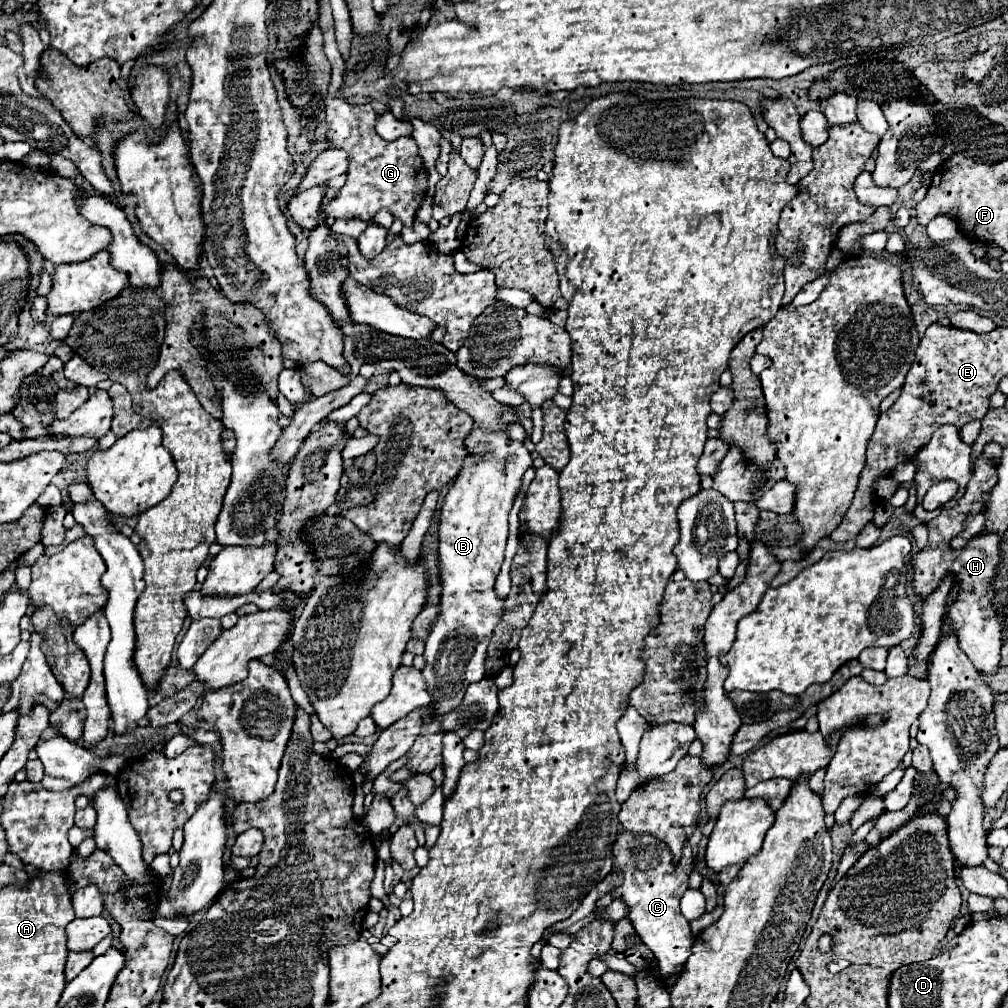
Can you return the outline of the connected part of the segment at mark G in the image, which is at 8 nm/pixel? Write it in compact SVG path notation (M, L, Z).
M328 94L324 102L326 120L330 124L330 130L326 134L330 148L342 148L350 154L348 182L338 192L338 196L328 206L324 206L324 214L328 218L356 216L370 222L380 208L390 208L394 212L394 218L402 220L404 226L410 226L428 186L416 142L412 138L398 138L394 142L382 140L374 130L378 116L372 106L350 106L340 94Z

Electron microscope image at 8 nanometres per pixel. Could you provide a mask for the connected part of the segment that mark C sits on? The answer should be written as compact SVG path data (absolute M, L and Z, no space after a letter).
M620 832L614 844L614 872L624 874L622 886L614 888L614 898L630 906L630 920L642 942L652 950L658 972L664 980L682 972L684 962L690 956L694 934L688 920L680 912L680 898L688 890L688 876L694 870L694 858L690 846L684 846L684 854L678 866L672 864L670 852L664 844L656 842L656 836L634 836Z

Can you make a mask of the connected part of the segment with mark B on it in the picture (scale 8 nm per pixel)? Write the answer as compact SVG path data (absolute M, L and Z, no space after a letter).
M506 406L502 412L502 426L494 430L486 428L474 428L470 436L466 436L466 458L462 464L462 470L454 484L450 486L448 496L444 498L444 506L440 510L440 580L442 580L442 600L440 600L440 616L432 626L430 636L426 638L426 668L422 670L424 680L428 684L428 692L432 694L434 702L430 708L434 708L434 718L426 730L416 738L412 750L408 752L410 762L406 768L414 772L432 772L436 766L442 764L442 732L440 732L440 722L438 718L446 712L452 712L454 708L460 706L466 688L474 682L480 682L484 678L484 660L486 660L486 648L490 642L490 636L496 628L496 624L502 618L502 604L496 596L494 590L494 580L500 572L500 566L504 562L504 548L508 540L508 514L514 504L514 498L520 490L522 476L524 472L532 466L532 456L524 442L514 442L510 440L506 428L510 424L516 424L520 418L516 416L512 406Z

